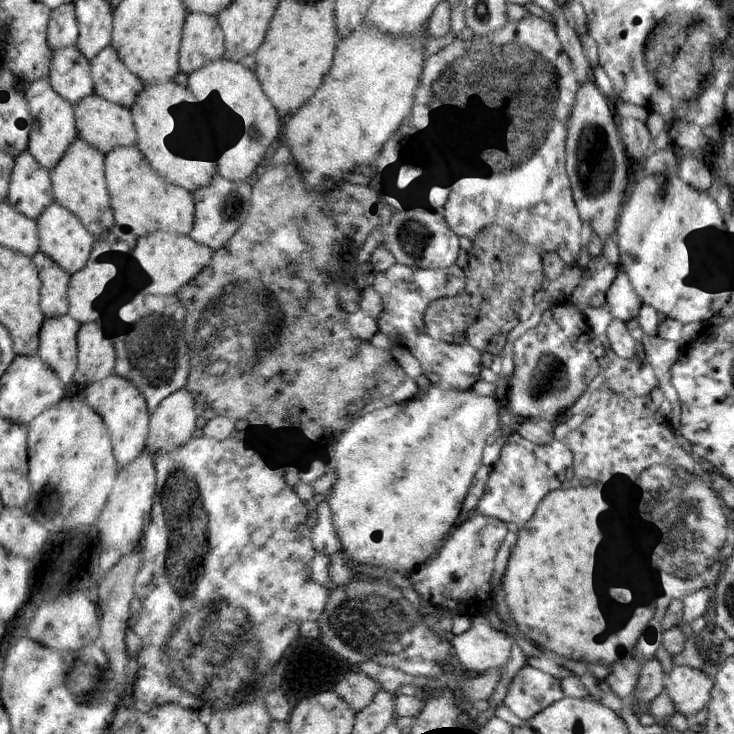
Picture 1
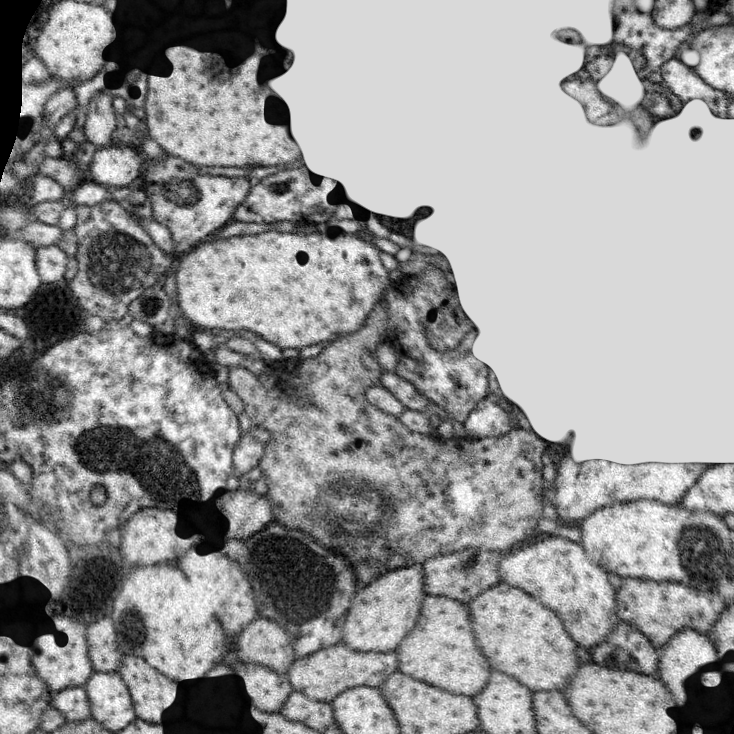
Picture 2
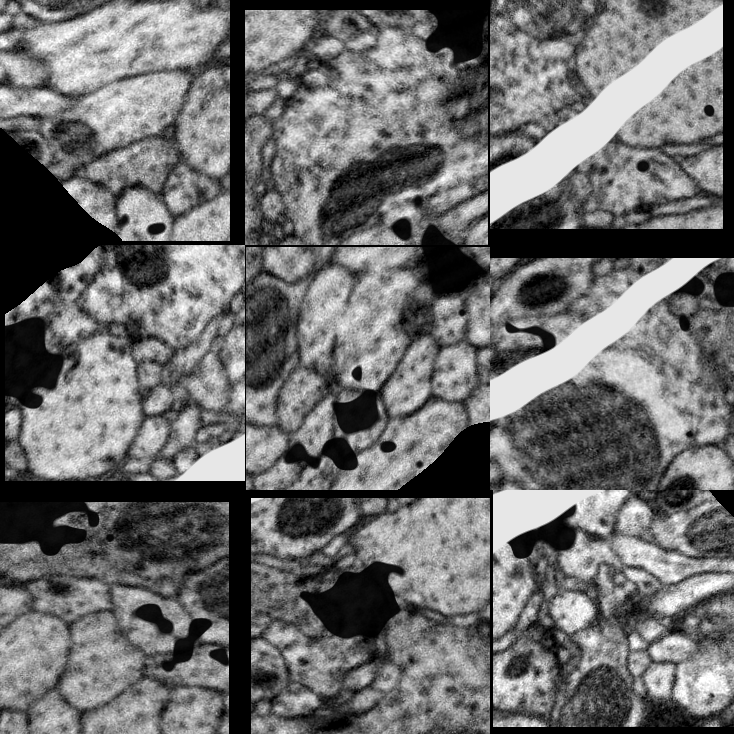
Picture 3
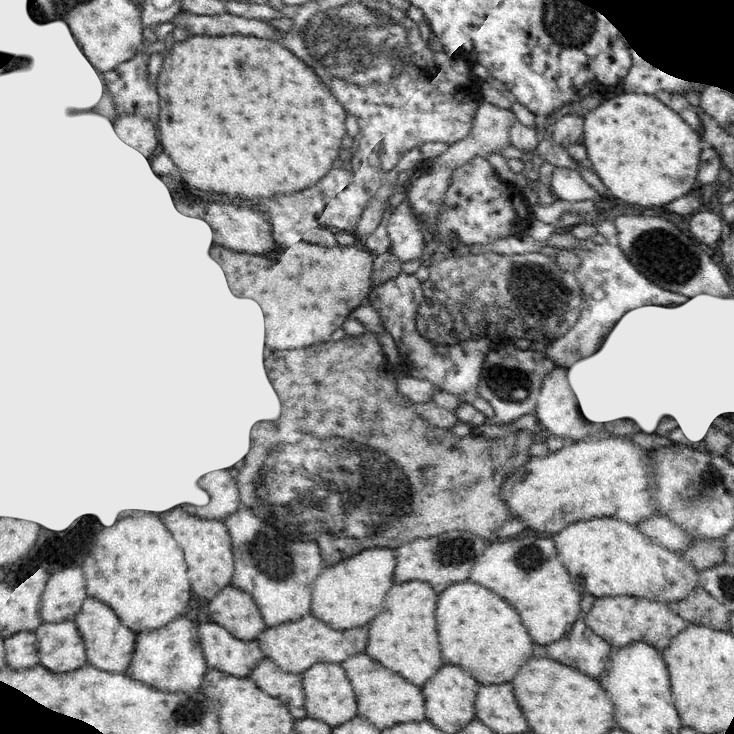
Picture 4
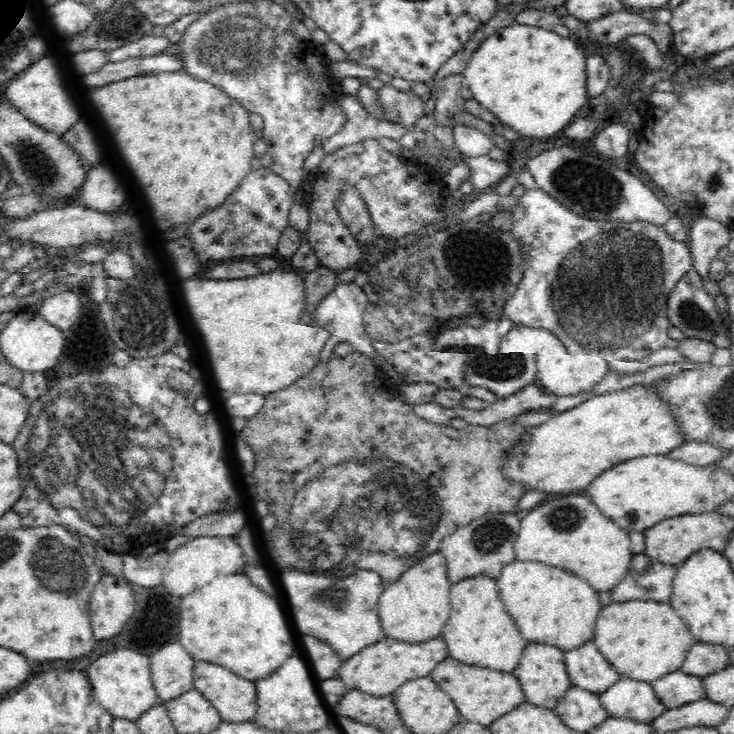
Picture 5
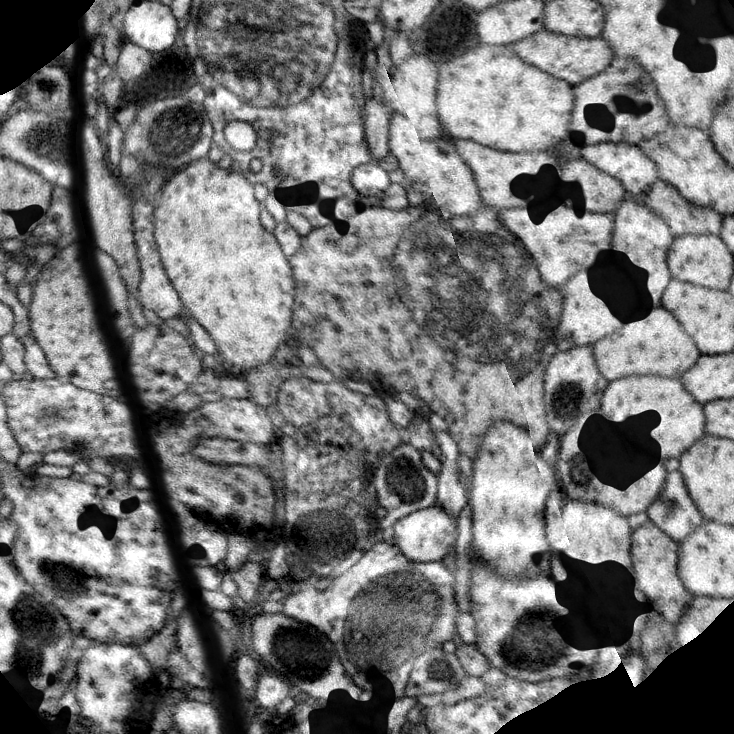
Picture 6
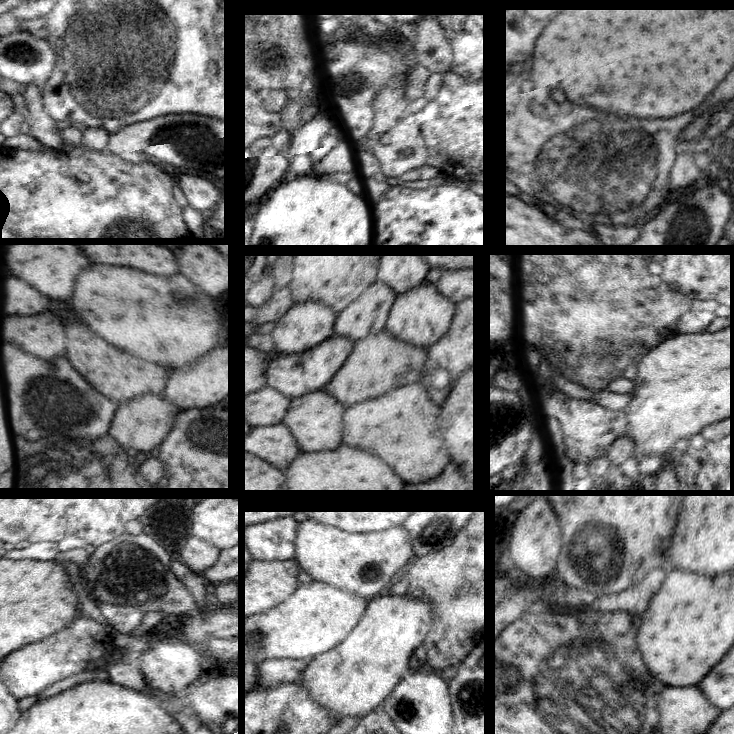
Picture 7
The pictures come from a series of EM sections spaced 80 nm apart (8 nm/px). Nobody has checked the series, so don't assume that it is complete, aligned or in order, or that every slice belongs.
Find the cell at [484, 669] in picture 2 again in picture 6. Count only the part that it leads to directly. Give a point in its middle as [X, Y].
[649, 342]

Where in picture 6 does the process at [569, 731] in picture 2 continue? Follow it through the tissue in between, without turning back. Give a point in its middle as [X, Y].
[728, 417]

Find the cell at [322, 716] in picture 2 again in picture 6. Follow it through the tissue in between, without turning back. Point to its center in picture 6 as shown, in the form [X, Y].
[663, 199]

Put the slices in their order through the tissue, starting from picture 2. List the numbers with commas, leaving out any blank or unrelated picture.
2, 3, 1, 7, 4, 5, 6

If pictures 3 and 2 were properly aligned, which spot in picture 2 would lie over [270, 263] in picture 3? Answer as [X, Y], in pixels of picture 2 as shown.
[261, 519]

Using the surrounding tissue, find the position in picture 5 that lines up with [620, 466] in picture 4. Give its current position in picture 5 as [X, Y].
[646, 407]

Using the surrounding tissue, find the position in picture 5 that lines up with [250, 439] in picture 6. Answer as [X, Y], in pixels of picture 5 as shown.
[353, 245]

